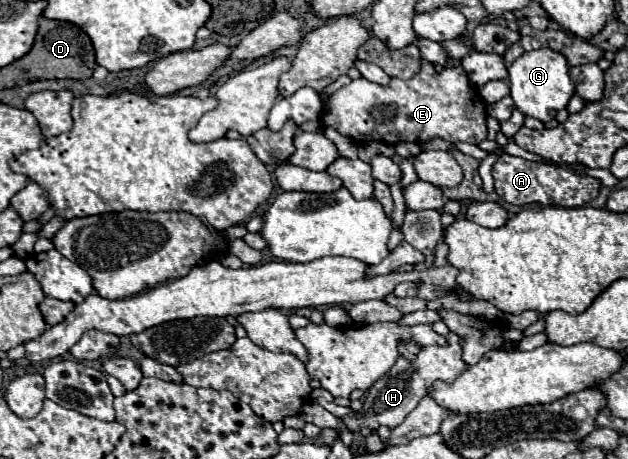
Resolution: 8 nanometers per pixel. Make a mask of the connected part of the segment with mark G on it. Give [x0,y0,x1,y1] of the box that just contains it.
[508,49,574,123]

